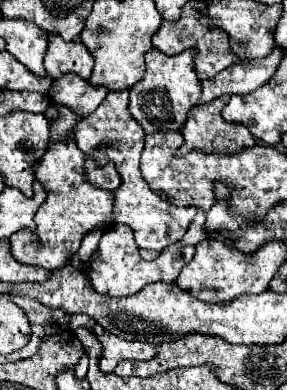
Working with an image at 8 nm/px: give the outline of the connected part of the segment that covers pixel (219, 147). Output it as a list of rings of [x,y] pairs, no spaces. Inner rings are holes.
[[[221,97],[221,99],[215,99],[207,105],[197,105],[195,107],[195,113],[189,113],[187,115],[187,123],[185,127],[181,129],[183,133],[183,145],[177,149],[177,155],[185,155],[193,149],[201,149],[203,153],[219,153],[219,155],[235,155],[235,153],[241,153],[243,149],[247,147],[255,147],[255,137],[249,133],[249,129],[245,125],[237,125],[237,123],[227,123],[223,117],[221,117],[221,109],[223,105],[229,101],[229,97]]]

